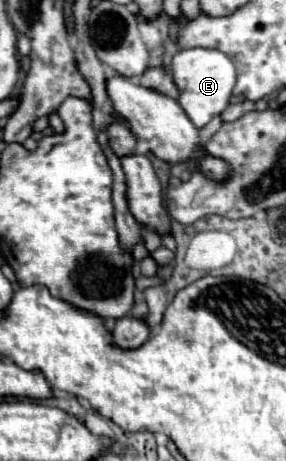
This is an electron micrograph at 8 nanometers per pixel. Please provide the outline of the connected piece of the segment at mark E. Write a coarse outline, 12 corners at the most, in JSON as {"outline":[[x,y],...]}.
{"outline":[[183,49],[171,73],[197,127],[229,105],[235,65],[217,49]]}

